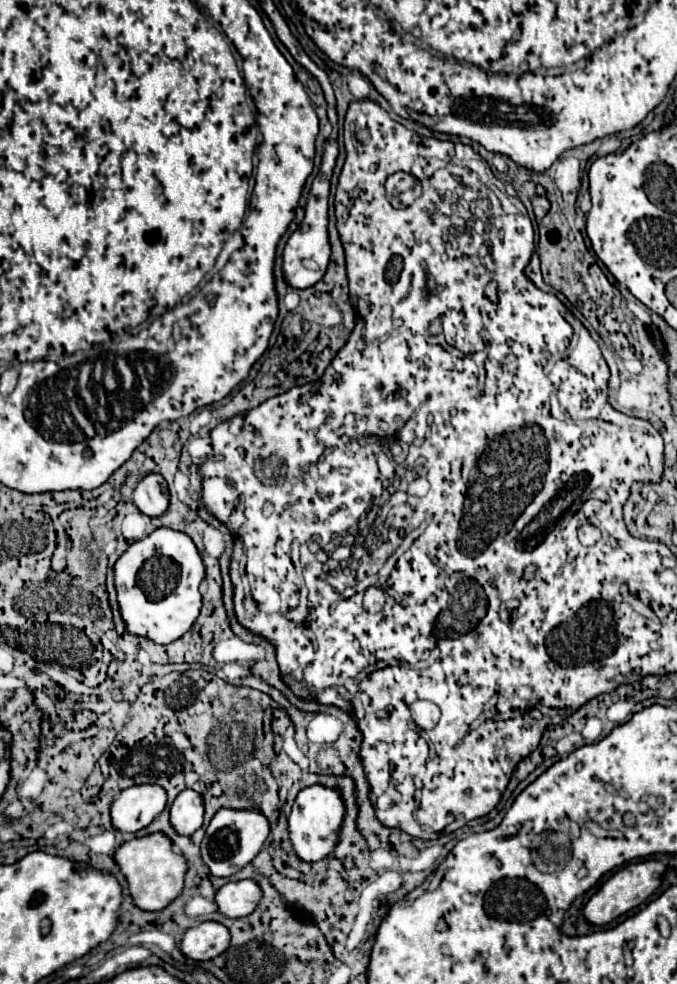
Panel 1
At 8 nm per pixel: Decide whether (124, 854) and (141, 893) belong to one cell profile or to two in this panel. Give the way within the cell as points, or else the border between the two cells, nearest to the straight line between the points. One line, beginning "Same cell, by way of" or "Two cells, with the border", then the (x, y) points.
Same cell, by way of (131, 874)

